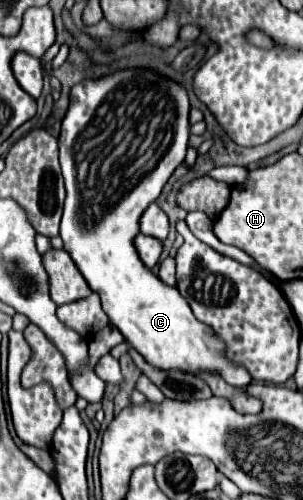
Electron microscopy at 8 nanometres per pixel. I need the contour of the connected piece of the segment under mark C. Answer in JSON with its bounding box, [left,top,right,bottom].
[59,69,251,387]

